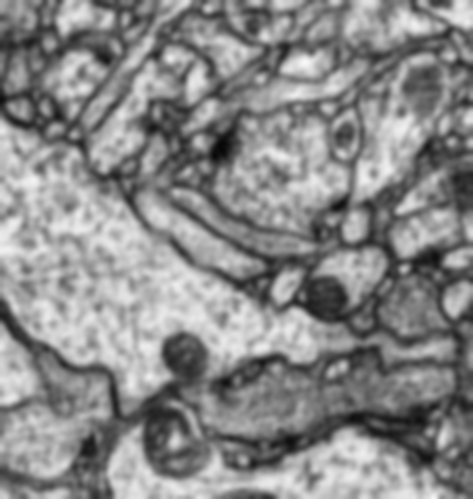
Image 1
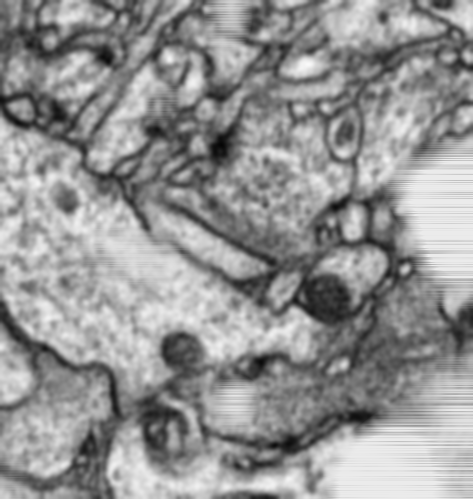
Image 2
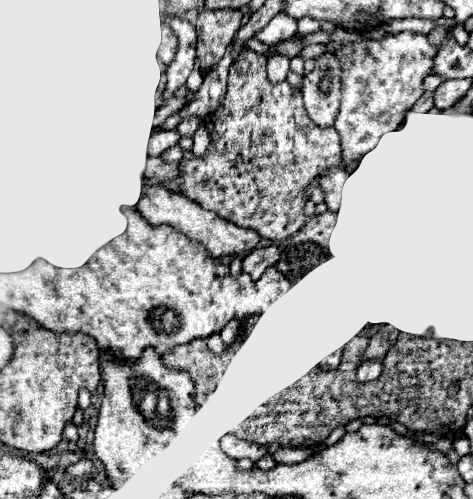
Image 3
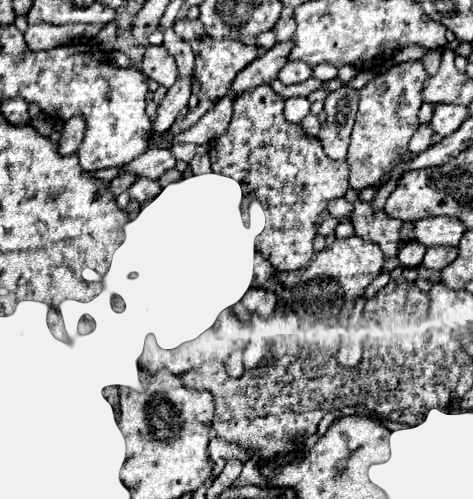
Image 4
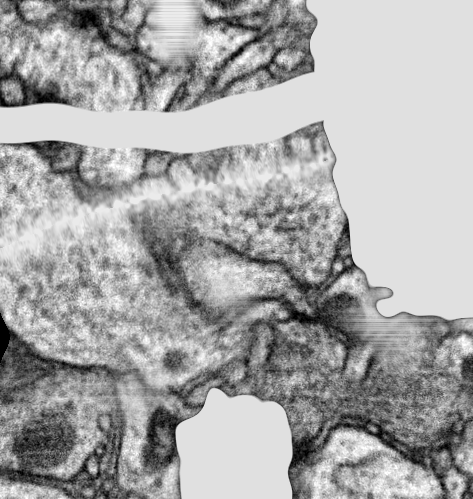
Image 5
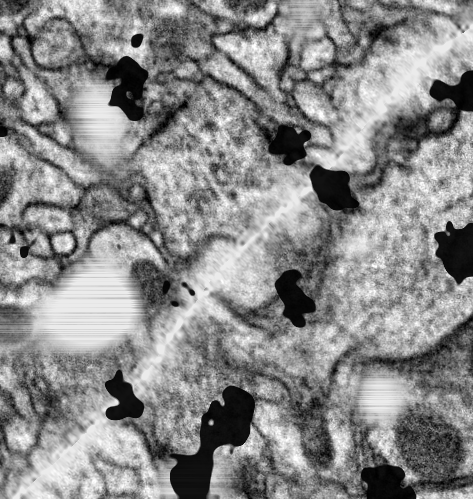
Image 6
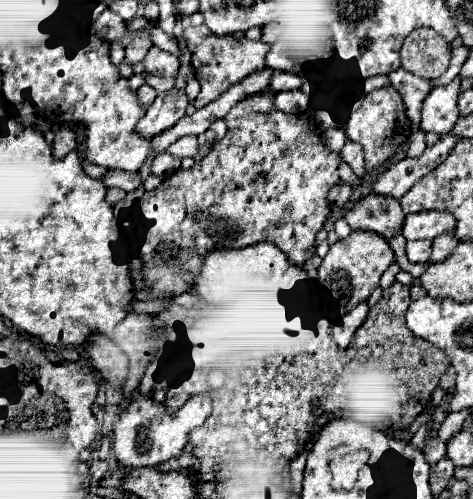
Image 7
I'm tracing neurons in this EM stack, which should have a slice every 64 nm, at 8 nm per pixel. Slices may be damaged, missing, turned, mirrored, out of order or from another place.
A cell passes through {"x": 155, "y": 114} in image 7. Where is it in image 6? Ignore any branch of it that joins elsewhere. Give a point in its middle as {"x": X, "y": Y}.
{"x": 313, "y": 106}

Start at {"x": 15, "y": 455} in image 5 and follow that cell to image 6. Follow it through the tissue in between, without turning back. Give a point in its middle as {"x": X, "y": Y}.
{"x": 431, "y": 427}

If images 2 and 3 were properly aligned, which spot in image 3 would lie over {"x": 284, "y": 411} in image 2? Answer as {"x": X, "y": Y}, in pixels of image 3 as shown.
{"x": 307, "y": 415}

